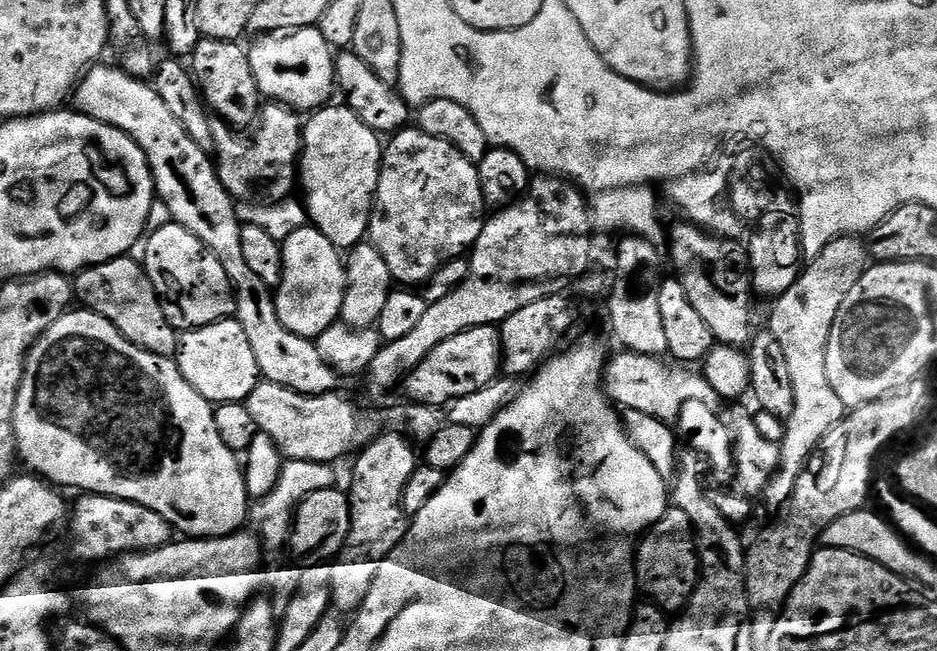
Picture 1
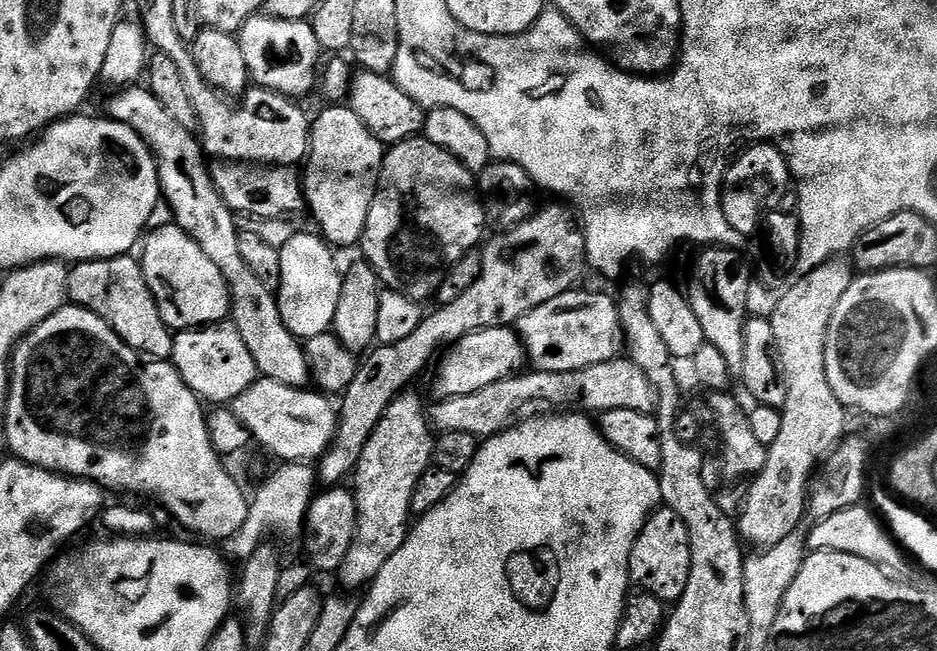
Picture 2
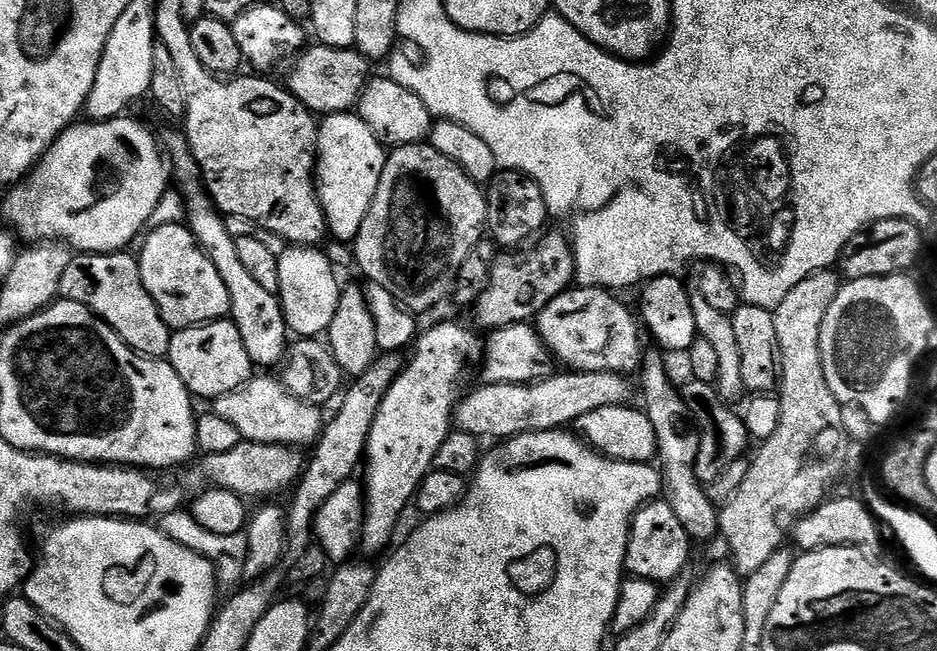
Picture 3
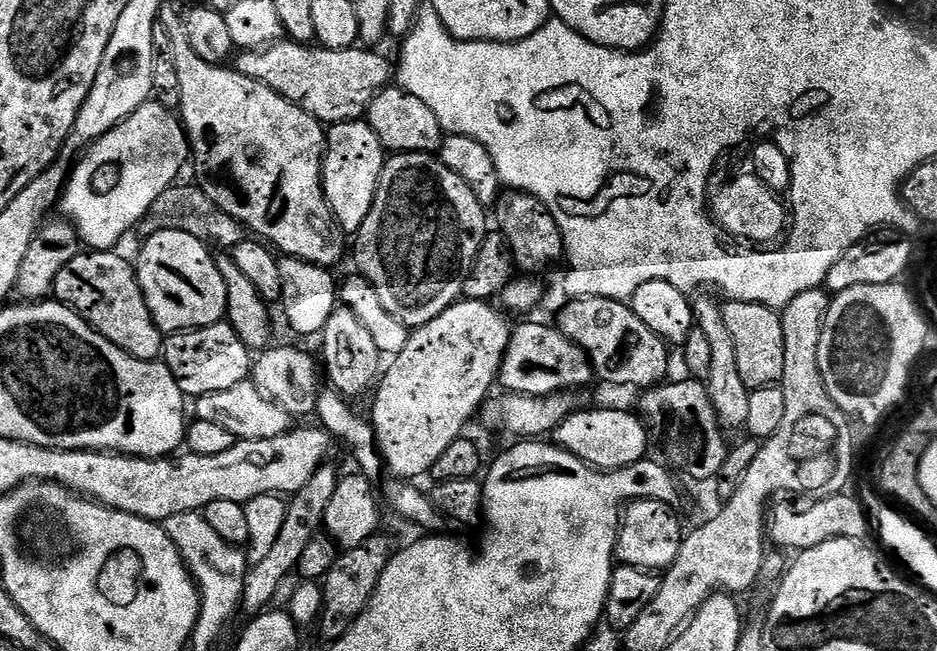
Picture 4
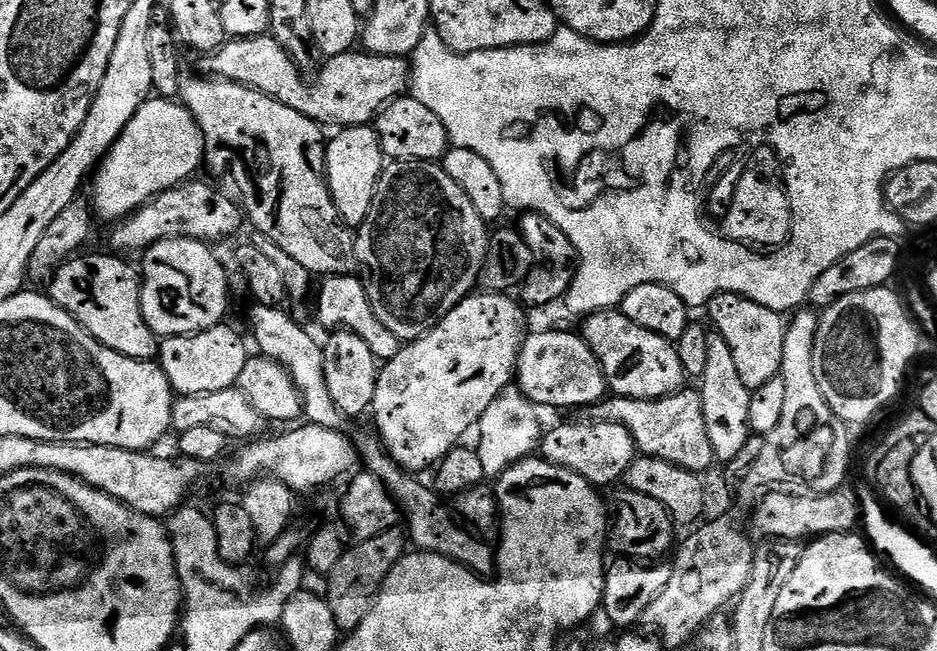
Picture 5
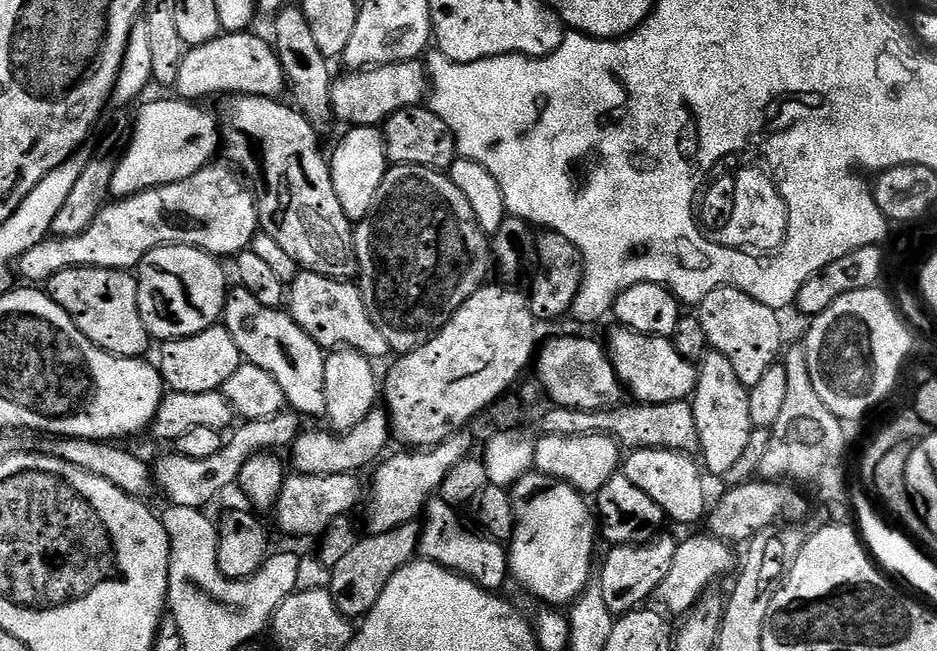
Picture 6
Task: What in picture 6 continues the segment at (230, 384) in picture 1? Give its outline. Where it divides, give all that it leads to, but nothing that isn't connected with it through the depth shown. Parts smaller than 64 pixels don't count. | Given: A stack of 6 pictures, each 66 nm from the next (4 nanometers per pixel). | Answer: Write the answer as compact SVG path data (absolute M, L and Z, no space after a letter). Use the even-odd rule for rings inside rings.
M217 326L202 330L202 334L194 334L177 340L166 340L159 345L160 360L158 367L165 385L173 392L182 394L206 394L223 389L226 378L238 370L242 357L234 338L230 338L227 328Z

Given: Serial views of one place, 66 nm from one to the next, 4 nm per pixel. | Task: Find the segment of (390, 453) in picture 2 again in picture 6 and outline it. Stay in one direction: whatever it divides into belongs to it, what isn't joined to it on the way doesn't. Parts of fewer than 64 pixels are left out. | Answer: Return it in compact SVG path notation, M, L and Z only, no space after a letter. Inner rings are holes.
M485 283L483 288L479 288L455 312L450 322L446 322L441 332L430 337L422 347L396 358L388 377L385 380L383 377L382 404L389 414L391 435L404 443L401 445L412 450L430 450L455 432L467 429L468 423L492 403L493 407L507 393L504 391L523 374L524 367L533 363L538 352L538 321L532 315L531 299L516 289L519 287L492 283Z

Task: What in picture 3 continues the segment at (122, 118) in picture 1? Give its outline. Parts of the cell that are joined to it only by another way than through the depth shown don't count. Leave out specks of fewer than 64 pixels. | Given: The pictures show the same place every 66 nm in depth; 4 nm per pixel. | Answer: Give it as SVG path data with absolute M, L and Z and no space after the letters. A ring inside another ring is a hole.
M179 131L172 132L168 137L163 137L162 144L170 157L170 172L178 183L179 191L187 205L187 227L192 229L197 244L204 249L210 258L214 270L226 282L226 290L230 294L230 319L238 326L238 334L242 334L242 343L246 346L246 354L250 354L253 365L264 370L272 370L285 359L286 349L289 347L290 329L284 322L280 311L280 298L277 293L265 290L250 273L242 267L238 259L238 246L236 238L230 236L229 230L224 225L225 217L221 215L215 204L202 191L202 177L198 162L192 156L188 145L188 137Z

